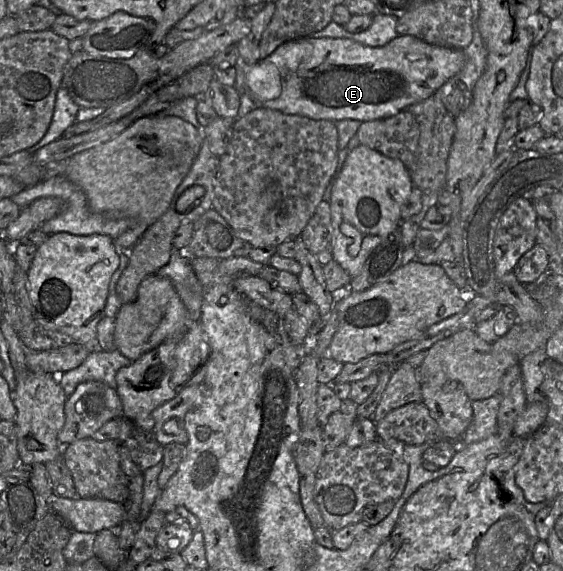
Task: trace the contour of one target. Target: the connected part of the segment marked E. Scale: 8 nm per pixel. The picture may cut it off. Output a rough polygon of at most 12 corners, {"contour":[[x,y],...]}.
{"contour":[[398,35],[281,44],[248,71],[257,107],[361,122],[421,102],[463,50]]}

